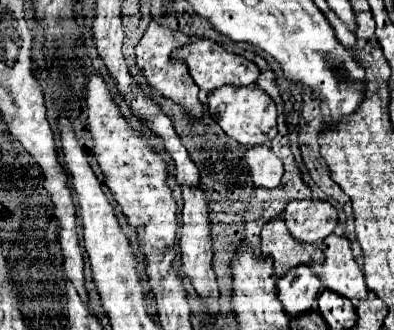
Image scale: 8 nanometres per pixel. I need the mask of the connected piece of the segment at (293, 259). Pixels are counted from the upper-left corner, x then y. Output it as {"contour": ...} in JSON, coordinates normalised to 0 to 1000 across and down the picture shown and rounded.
{"contour":[[[693,661],[668,685],[657,752],[668,782],[693,782],[703,836],[723,836],[749,806],[789,800],[799,764],[794,739],[764,739],[739,715],[718,661]]]}

